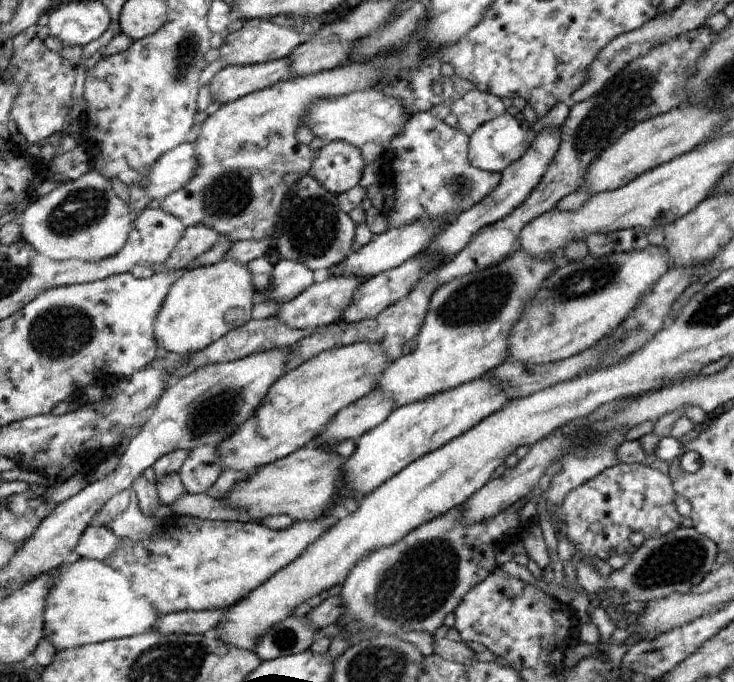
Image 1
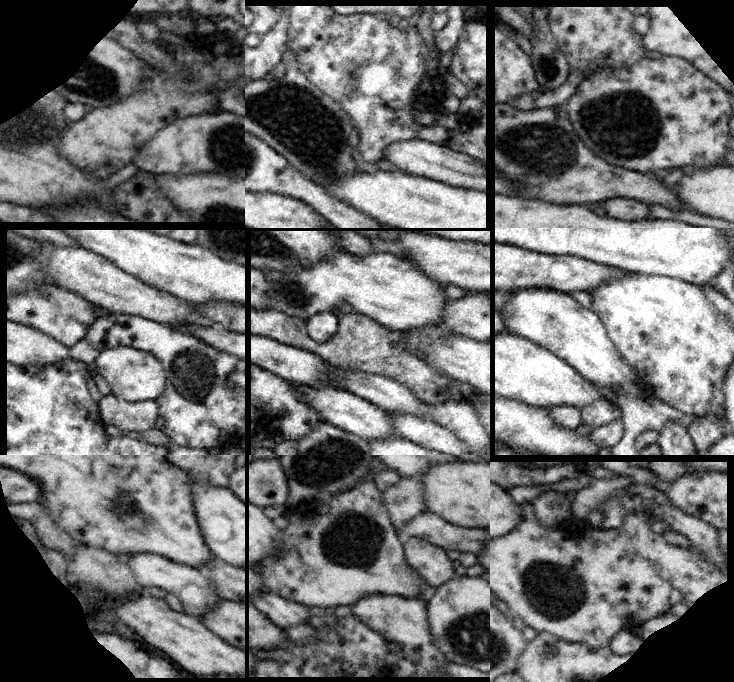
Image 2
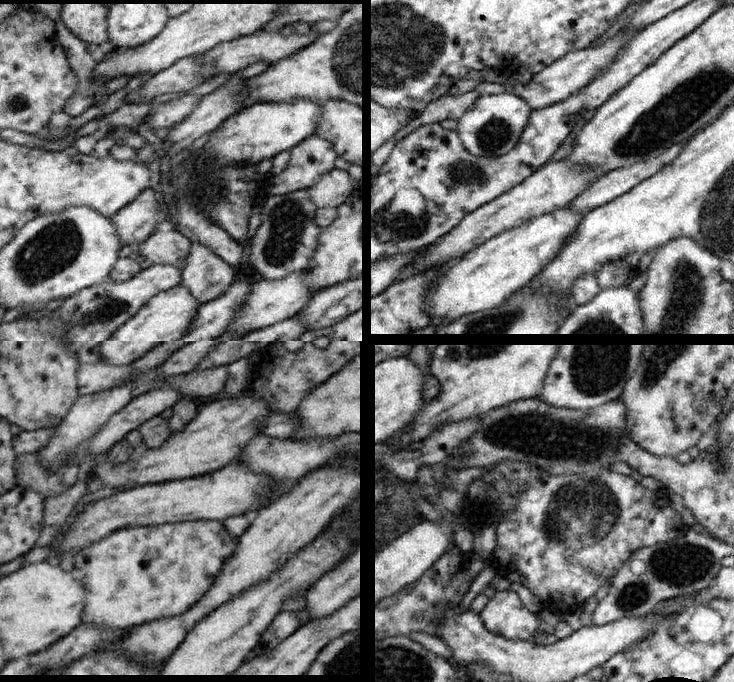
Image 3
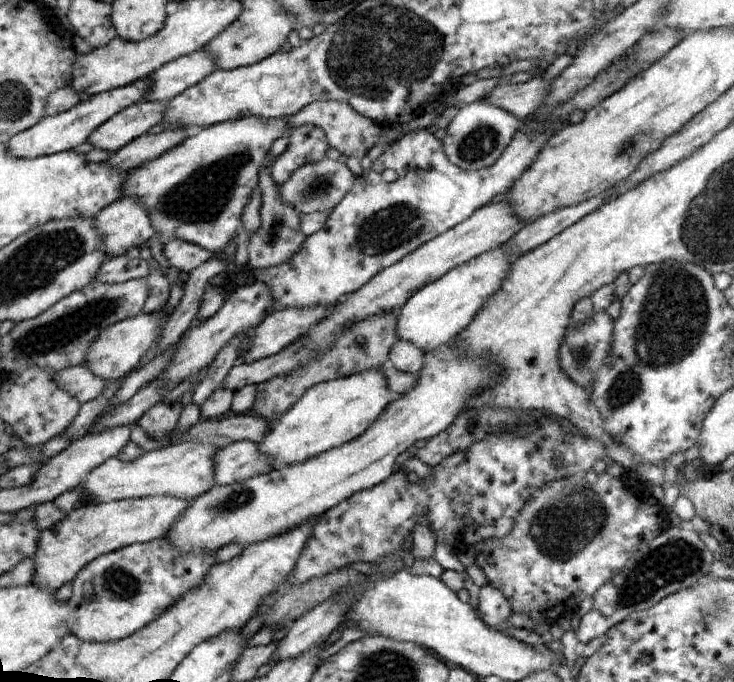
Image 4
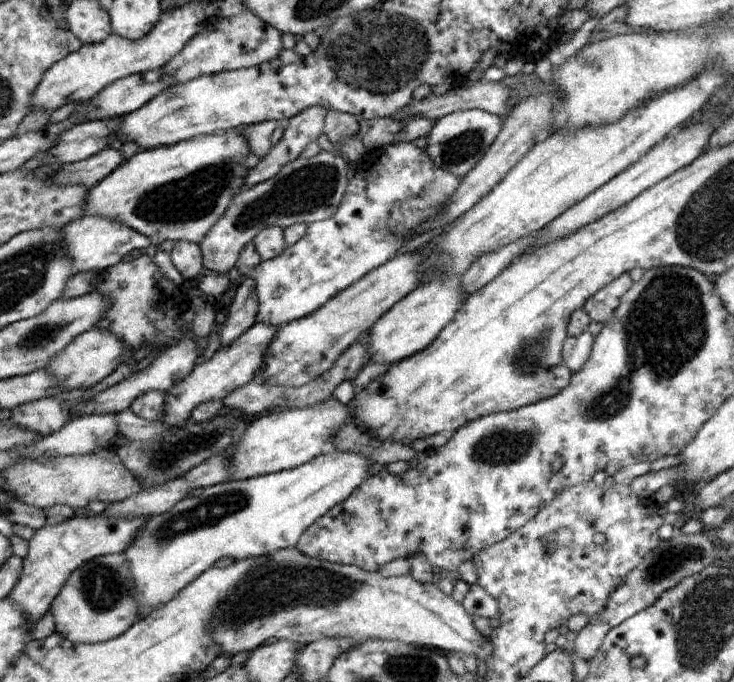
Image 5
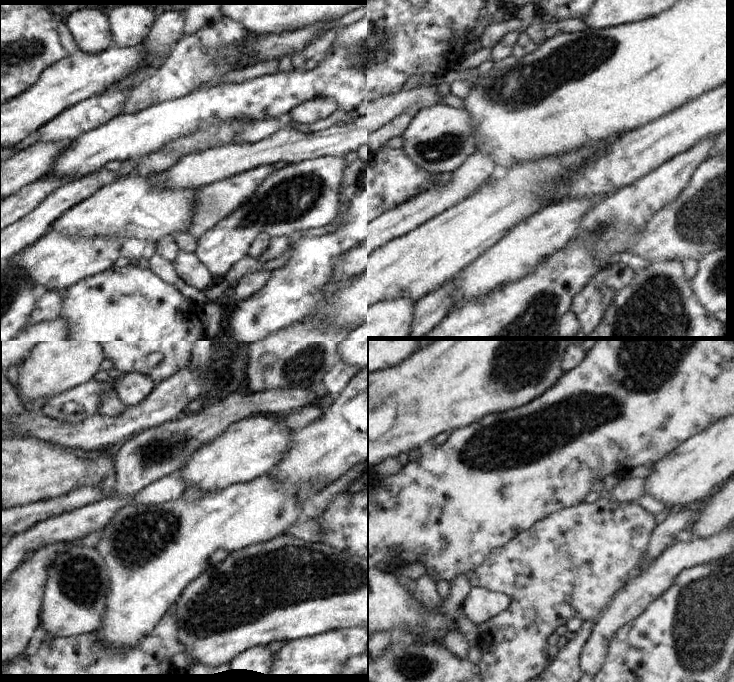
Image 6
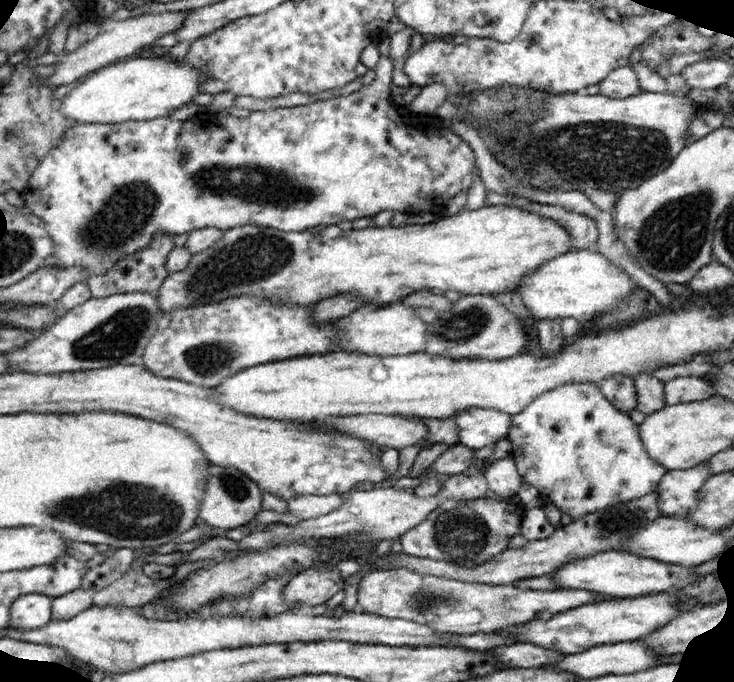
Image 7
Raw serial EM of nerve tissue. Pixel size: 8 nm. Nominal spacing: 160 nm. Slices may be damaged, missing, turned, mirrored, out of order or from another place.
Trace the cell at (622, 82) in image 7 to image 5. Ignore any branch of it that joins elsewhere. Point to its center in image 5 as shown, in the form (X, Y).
(268, 666)

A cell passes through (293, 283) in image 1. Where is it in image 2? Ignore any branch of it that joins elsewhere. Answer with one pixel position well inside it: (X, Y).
(408, 455)

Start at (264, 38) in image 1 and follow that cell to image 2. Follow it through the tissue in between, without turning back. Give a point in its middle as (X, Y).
(240, 623)

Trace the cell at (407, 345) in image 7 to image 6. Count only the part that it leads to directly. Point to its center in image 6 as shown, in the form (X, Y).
(384, 330)

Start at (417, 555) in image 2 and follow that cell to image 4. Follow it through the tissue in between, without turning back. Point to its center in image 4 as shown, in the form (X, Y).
(184, 257)

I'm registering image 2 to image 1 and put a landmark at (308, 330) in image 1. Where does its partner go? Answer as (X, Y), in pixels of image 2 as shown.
(403, 396)

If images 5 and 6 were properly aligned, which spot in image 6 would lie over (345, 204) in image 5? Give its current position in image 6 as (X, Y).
(345, 209)

